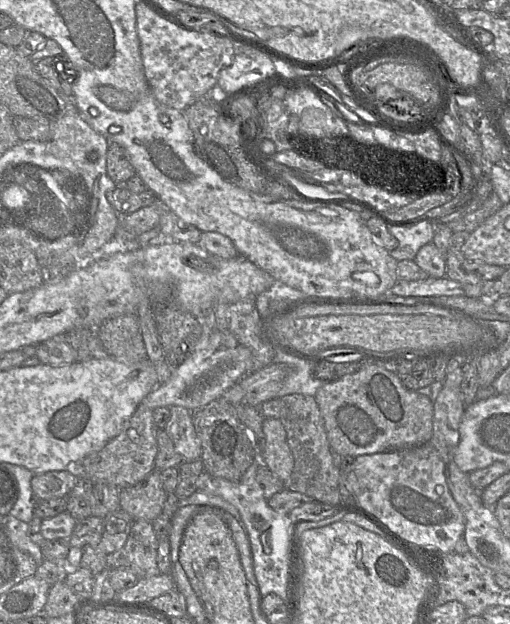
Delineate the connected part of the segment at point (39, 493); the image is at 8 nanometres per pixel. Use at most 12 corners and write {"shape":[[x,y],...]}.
{"shape":[[68,470],[33,475],[38,499],[66,497],[75,485]]}

